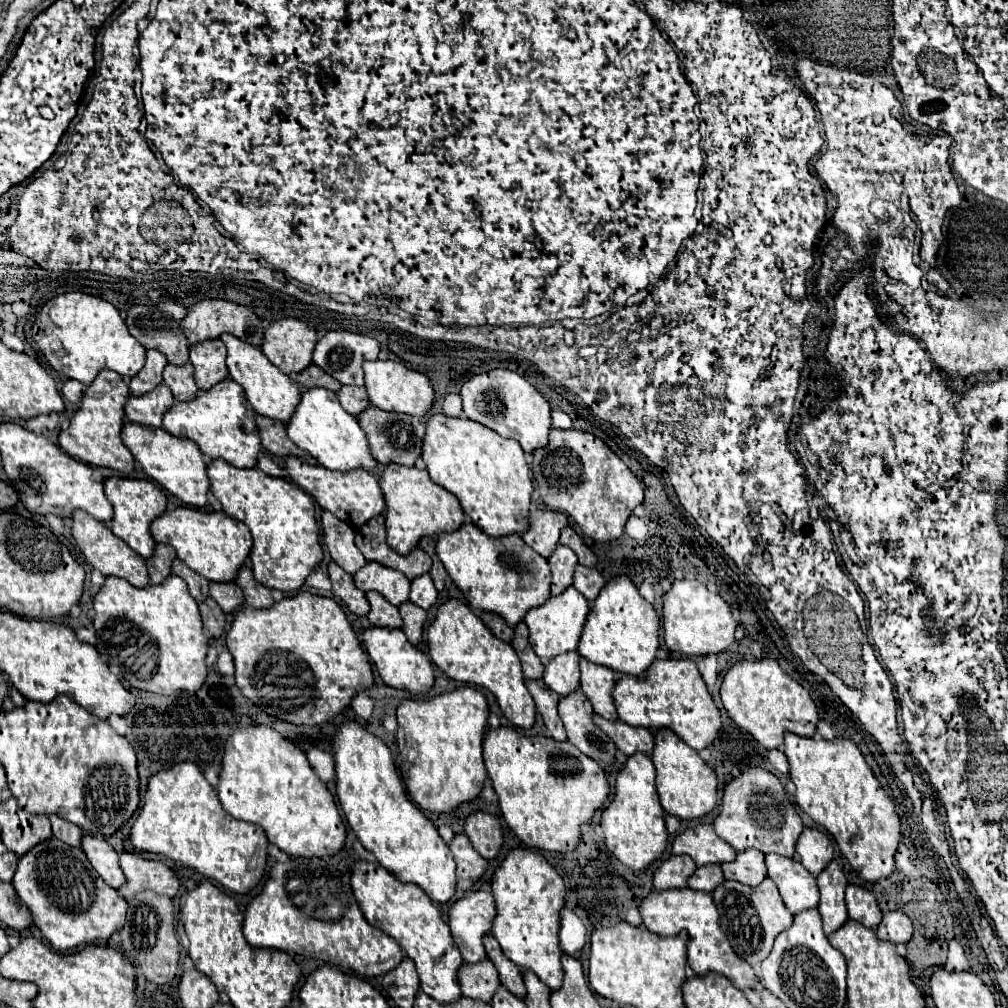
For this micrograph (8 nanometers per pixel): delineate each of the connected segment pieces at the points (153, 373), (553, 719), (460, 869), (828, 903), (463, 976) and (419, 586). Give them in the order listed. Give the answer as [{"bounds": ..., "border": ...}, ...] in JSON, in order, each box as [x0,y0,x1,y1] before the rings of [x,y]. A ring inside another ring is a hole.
[{"bounds":[130,349,166,395],"border":[[[148,349],[146,351],[146,363],[144,369],[140,373],[136,373],[136,377],[132,377],[130,381],[130,391],[134,395],[144,395],[148,391],[152,391],[158,383],[162,383],[162,369],[166,365],[166,357],[156,351],[156,349]]]},{"bounds":[526,679,566,741],"border":[[[542,679],[526,681],[526,687],[528,687],[528,691],[532,693],[532,697],[534,697],[534,701],[536,701],[536,709],[538,709],[538,713],[542,715],[544,725],[548,727],[548,731],[552,733],[552,737],[554,737],[556,741],[564,741],[564,739],[566,739],[566,731],[564,731],[564,727],[562,727],[562,721],[560,721],[558,709],[556,709],[560,695],[558,695],[558,693],[552,693],[552,689],[548,689]]]},{"bounds":[448,833,488,881],"border":[[[456,833],[454,839],[448,843],[448,847],[456,859],[456,875],[460,879],[476,881],[482,877],[482,873],[488,867],[488,861],[474,851],[470,839],[464,833]]]},{"bounds":[816,861,848,933],"border":[[[830,861],[828,867],[816,877],[818,887],[820,887],[820,903],[818,911],[822,915],[824,923],[824,933],[836,931],[846,919],[846,903],[844,903],[844,889],[848,885],[842,869],[838,867],[836,861]]]},{"bounds":[458,959,500,1001],"border":[[[490,959],[478,961],[476,965],[462,963],[460,973],[458,973],[458,981],[460,981],[464,997],[482,999],[482,1001],[490,1001],[494,991],[500,985],[496,967],[492,965]]]},{"bounds":[410,573,438,609],"border":[[[428,573],[414,577],[410,581],[410,601],[416,603],[418,607],[430,609],[436,603],[436,597],[438,597],[438,591],[436,591]]]}]

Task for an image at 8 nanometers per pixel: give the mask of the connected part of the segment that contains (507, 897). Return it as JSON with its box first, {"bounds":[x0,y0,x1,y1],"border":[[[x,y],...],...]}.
{"bounds":[492,849,566,989],"border":[[[510,849],[502,863],[492,875],[492,895],[496,901],[496,917],[492,925],[492,935],[500,943],[502,951],[520,969],[530,969],[538,975],[542,983],[550,989],[560,989],[562,985],[562,965],[560,965],[560,945],[558,911],[564,907],[566,887],[558,871],[536,851],[530,849]]]}

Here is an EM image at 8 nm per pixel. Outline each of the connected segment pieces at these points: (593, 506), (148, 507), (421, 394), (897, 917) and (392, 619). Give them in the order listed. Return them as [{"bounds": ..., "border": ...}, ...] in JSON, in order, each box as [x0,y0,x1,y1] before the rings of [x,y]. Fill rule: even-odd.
[{"bounds":[530,429,644,541],"border":[[[550,429],[550,441],[546,449],[532,453],[530,469],[544,505],[568,513],[594,541],[618,539],[630,513],[644,499],[642,481],[600,437],[588,431]]]},{"bounds":[104,477,166,557],"border":[[[110,477],[104,481],[104,493],[114,507],[114,517],[110,519],[108,527],[114,535],[124,539],[138,555],[150,557],[154,549],[154,539],[150,535],[150,523],[154,517],[162,515],[166,509],[166,495],[160,485],[148,479],[128,479],[128,477]]]},{"bounds":[364,359,434,415],"border":[[[390,359],[366,361],[364,363],[364,383],[366,383],[370,403],[384,411],[424,415],[434,401],[434,391],[432,391],[428,377],[414,369],[408,369],[402,361],[390,361]]]},{"bounds":[876,911,912,943],"border":[[[890,911],[882,917],[880,925],[876,927],[876,935],[884,941],[908,943],[912,937],[912,921],[902,911]]]},{"bounds":[366,591,402,627],"border":[[[368,591],[366,599],[370,601],[370,613],[368,619],[376,627],[402,627],[402,619],[398,613],[398,607],[388,603],[380,593]]]}]

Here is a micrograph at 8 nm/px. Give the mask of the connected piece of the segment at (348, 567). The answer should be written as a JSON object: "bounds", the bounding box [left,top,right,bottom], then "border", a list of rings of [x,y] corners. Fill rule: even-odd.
{"bounds":[320,511,366,573],"border":[[[330,511],[322,513],[320,523],[324,533],[324,545],[328,547],[332,561],[340,565],[346,573],[356,573],[366,563],[366,559],[354,545],[354,529]]]}

